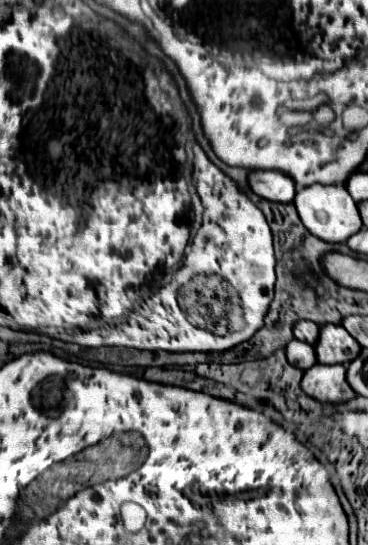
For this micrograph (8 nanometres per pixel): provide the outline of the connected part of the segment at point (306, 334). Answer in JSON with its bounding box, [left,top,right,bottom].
[294,321,320,345]

